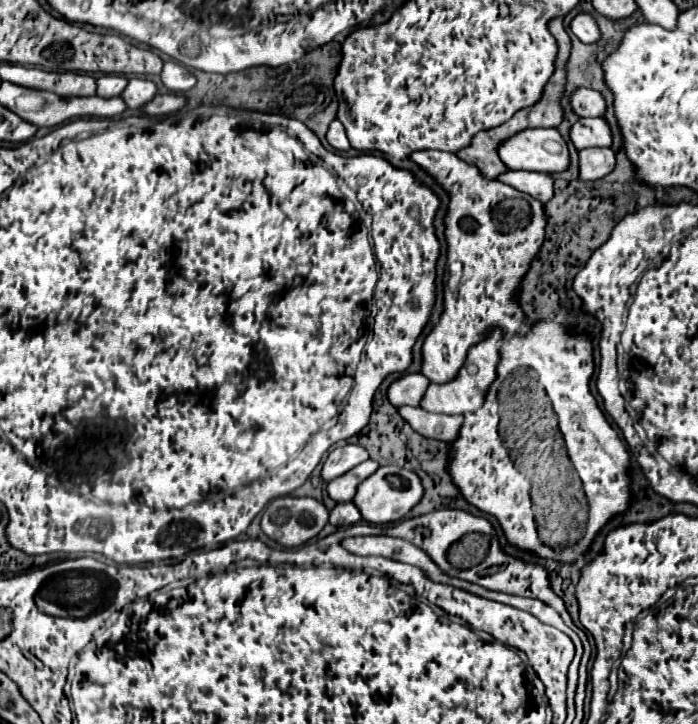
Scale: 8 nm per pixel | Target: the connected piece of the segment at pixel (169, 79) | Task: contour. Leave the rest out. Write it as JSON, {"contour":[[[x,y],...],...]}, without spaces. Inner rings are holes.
{"contour":[[[165,62],[161,80],[163,80],[165,88],[169,88],[175,94],[183,94],[195,86],[195,76],[177,62]]]}

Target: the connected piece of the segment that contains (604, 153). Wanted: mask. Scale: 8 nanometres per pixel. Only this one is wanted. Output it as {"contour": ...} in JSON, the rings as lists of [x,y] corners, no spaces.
{"contour":[[[585,148],[579,152],[579,178],[599,180],[615,168],[615,154],[611,148]]]}

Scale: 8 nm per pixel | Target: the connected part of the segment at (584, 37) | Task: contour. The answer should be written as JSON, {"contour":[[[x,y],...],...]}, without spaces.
{"contour":[[[577,14],[575,18],[573,18],[573,22],[571,22],[571,30],[573,30],[573,34],[581,40],[581,42],[585,42],[585,44],[593,44],[593,42],[597,42],[599,38],[601,38],[601,32],[599,32],[599,26],[597,26],[597,22],[593,20],[593,16],[591,14]]]}

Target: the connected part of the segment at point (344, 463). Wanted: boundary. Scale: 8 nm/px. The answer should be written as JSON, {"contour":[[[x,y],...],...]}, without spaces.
{"contour":[[[347,444],[343,448],[335,448],[327,456],[327,460],[323,464],[323,470],[321,470],[321,476],[323,476],[323,480],[329,482],[329,480],[341,476],[343,472],[349,472],[357,464],[365,462],[367,458],[369,458],[367,450],[361,448],[361,446],[357,446],[357,444]]]}

